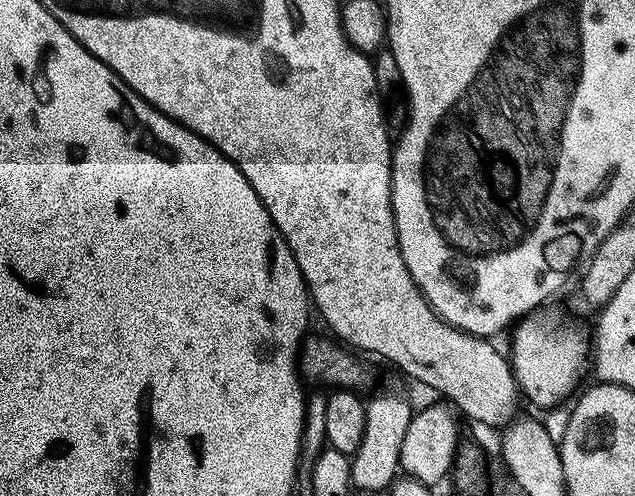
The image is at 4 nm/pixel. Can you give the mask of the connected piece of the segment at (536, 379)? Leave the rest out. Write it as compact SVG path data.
M536 309L518 320L510 335L509 362L522 398L542 409L553 409L562 404L559 402L574 389L583 370L586 367L588 370L593 355L593 339L588 328L586 331L579 323L562 323L547 309Z

